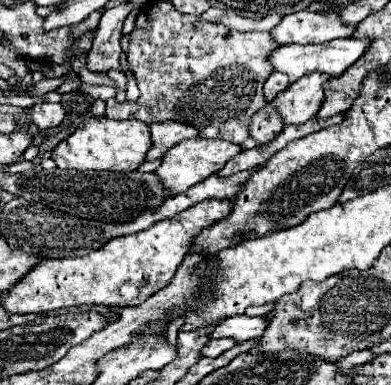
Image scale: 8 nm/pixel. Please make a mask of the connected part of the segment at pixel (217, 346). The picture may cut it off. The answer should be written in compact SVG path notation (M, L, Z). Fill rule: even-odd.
M216 339L216 341L208 341L206 347L202 349L202 355L204 357L218 357L222 355L224 351L228 351L230 347L234 347L234 339Z

